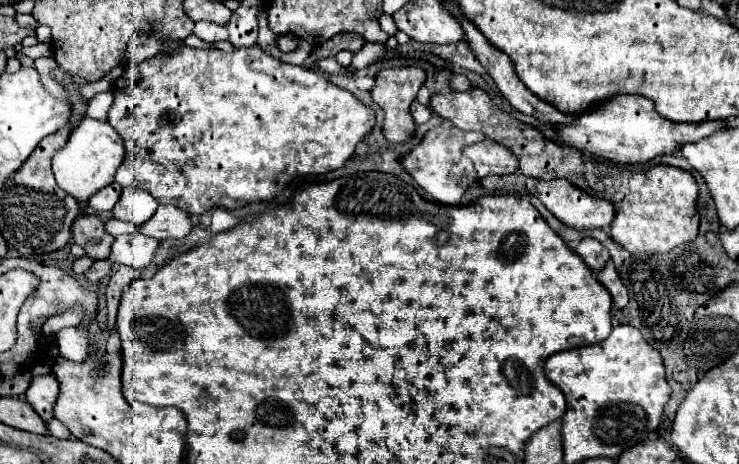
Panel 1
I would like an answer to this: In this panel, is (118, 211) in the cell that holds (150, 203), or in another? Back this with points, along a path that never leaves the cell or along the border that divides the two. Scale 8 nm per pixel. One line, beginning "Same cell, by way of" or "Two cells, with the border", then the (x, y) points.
Same cell, by way of (129, 210)

